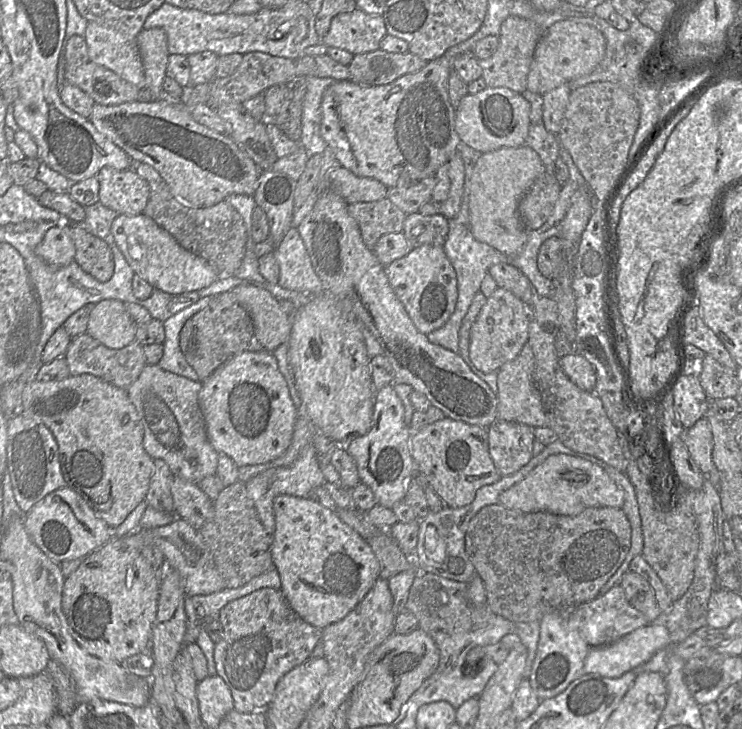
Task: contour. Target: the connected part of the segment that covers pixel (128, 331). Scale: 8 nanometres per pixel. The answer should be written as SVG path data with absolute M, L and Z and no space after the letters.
M105 299L94 304L86 333L108 348L121 349L135 341L137 327L124 302Z

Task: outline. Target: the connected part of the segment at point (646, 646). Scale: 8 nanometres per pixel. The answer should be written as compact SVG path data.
M650 623L640 627L619 640L600 647L590 647L585 663L585 674L599 674L606 678L619 678L624 673L646 663L661 649L670 644L668 629L662 623Z

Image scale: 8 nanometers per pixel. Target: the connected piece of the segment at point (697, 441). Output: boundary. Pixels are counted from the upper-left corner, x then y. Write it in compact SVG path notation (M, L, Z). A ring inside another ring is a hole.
M700 418L692 427L686 428L682 440L697 466L708 475L715 466L712 459L713 435L707 418Z

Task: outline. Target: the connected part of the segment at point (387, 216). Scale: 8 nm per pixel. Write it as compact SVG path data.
M388 198L350 204L348 212L358 223L364 244L373 252L381 236L403 231L407 216Z

